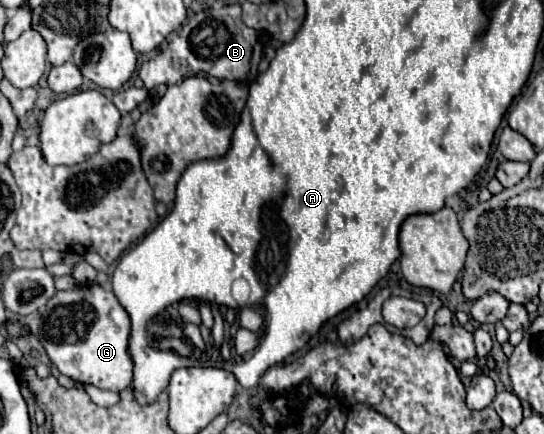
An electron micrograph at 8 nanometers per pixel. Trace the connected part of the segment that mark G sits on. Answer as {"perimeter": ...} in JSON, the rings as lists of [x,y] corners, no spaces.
{"perimeter":[[[92,283],[72,291],[58,291],[42,311],[40,343],[58,371],[84,385],[108,391],[124,391],[132,383],[132,361],[128,355],[130,319],[112,291]]]}

